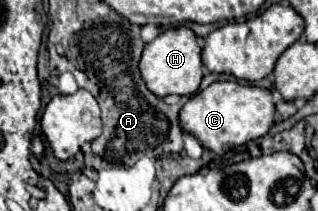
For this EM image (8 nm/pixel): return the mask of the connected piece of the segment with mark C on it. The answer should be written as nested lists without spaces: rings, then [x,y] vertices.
[[[223,80],[223,82],[213,82],[205,90],[193,94],[181,114],[179,122],[181,128],[197,136],[197,140],[213,150],[215,154],[223,154],[225,148],[231,146],[241,146],[247,144],[249,140],[257,140],[269,132],[275,120],[275,104],[271,90],[261,88],[261,86],[243,86],[237,80]]]

